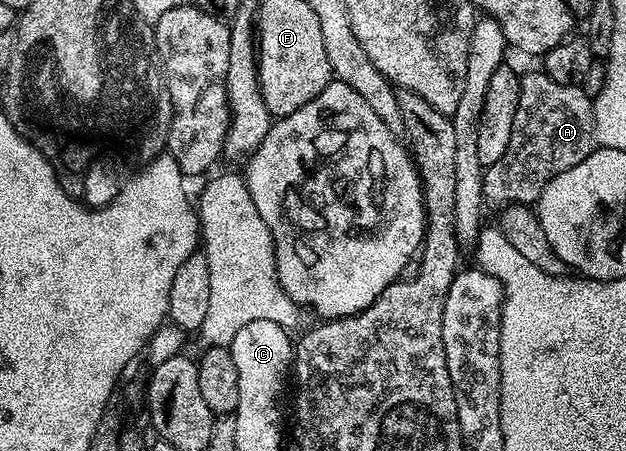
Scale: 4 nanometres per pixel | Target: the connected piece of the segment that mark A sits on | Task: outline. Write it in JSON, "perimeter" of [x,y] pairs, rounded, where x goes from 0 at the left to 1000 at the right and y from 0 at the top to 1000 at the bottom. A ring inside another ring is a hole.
{"perimeter":[[[837,166],[831,180],[827,215],[827,251],[821,251],[821,286],[815,286],[815,322],[808,322],[808,339],[789,357],[786,370],[773,381],[773,448],[781,457],[829,457],[861,452],[872,410],[891,384],[904,384],[904,375],[917,375],[923,357],[930,357],[949,333],[949,275],[942,211],[933,204],[931,191],[891,188],[877,166]]]}

